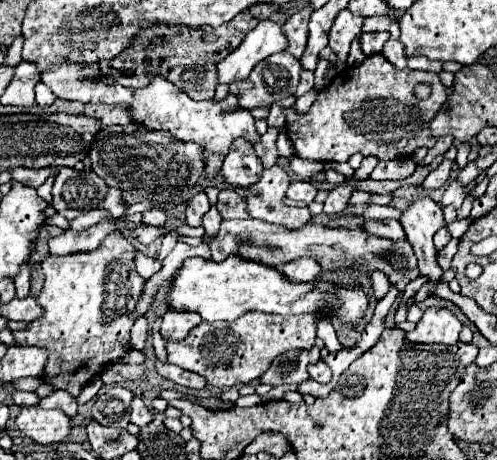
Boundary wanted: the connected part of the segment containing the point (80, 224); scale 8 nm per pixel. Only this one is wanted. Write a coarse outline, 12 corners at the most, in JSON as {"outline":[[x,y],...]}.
{"outline":[[95,208],[69,221],[70,229],[81,231],[111,214]]}

